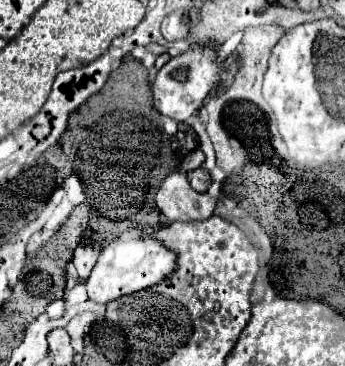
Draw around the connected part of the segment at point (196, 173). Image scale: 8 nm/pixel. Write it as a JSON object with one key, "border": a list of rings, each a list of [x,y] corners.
{"border":[[[194,169],[194,171],[190,171],[188,173],[188,181],[190,181],[190,185],[196,189],[196,191],[208,191],[208,187],[210,187],[210,173],[206,171],[206,169]]]}

